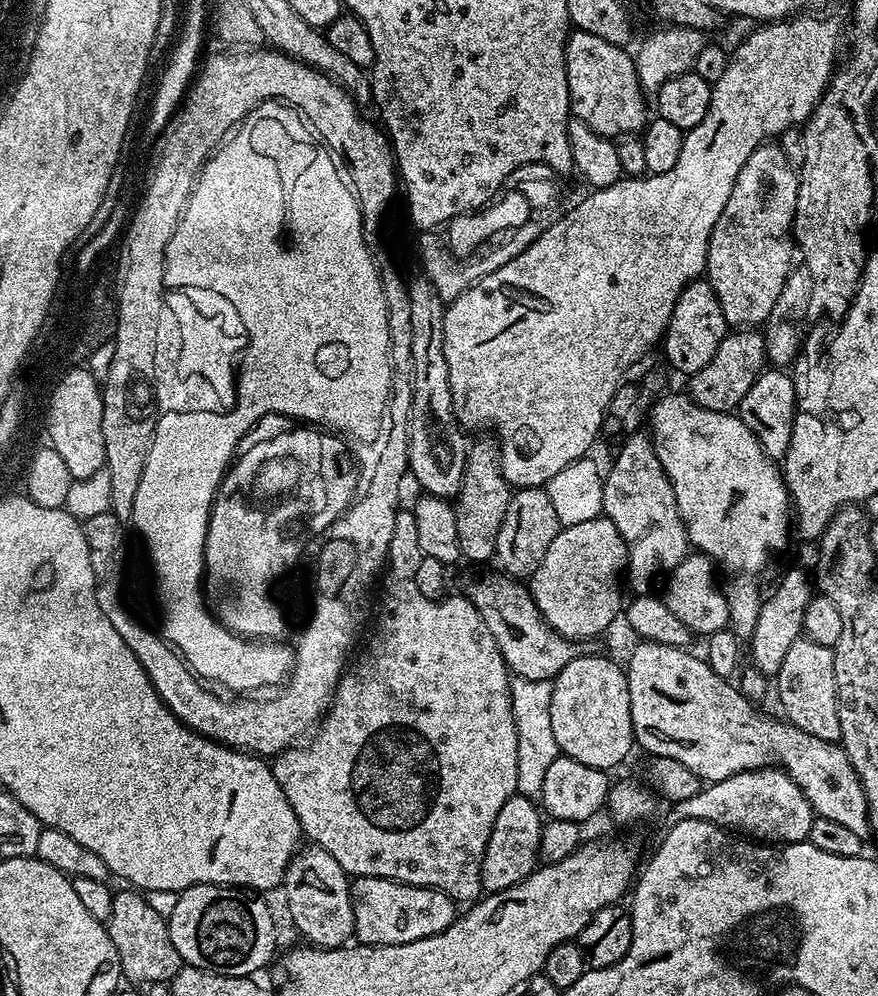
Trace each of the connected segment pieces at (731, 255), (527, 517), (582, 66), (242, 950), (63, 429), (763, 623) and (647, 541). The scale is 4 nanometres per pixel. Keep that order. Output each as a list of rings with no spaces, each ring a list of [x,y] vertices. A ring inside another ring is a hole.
[[[765,142],[752,151],[750,158],[746,158],[746,166],[738,170],[734,190],[730,190],[730,198],[726,202],[726,210],[722,210],[708,243],[706,279],[722,306],[724,320],[736,330],[752,330],[763,325],[770,310],[774,310],[774,302],[778,302],[778,294],[782,294],[782,286],[786,286],[786,278],[794,270],[792,219],[796,213],[800,178],[794,164],[792,168],[788,161],[787,154],[776,144],[779,143]]]
[[[543,487],[517,489],[510,497],[497,536],[494,558],[501,567],[499,569],[513,579],[529,579],[542,562],[543,555],[550,548],[550,543],[560,532],[561,527],[547,489]]]
[[[573,31],[568,38],[568,45],[564,48],[564,69],[566,70],[566,82],[568,83],[568,102],[570,105],[570,112],[573,117],[584,120],[596,131],[598,134],[607,136],[609,138],[619,138],[621,136],[630,136],[639,133],[645,127],[646,121],[649,119],[650,113],[644,109],[644,97],[646,91],[643,85],[640,84],[639,76],[636,73],[636,62],[631,55],[627,56],[625,49],[618,44],[611,44],[606,42],[606,38],[598,38],[594,34],[586,34],[585,32]]]
[[[199,884],[179,893],[174,912],[166,919],[170,930],[170,942],[178,950],[181,961],[189,968],[201,968],[227,976],[252,976],[264,968],[276,952],[276,920],[263,900],[263,895],[227,884]]]
[[[72,368],[55,381],[56,389],[48,400],[48,436],[51,447],[62,454],[66,470],[73,480],[90,478],[104,467],[104,443],[102,442],[102,402],[104,393],[101,381],[87,368]]]
[[[792,568],[780,580],[780,585],[760,605],[760,613],[754,625],[754,632],[746,641],[746,648],[752,651],[751,663],[757,671],[768,678],[775,677],[777,670],[782,666],[782,658],[786,658],[786,650],[801,635],[804,625],[804,611],[814,595],[810,576],[800,568]]]
[[[651,435],[625,436],[620,446],[612,469],[607,469],[604,476],[603,515],[618,526],[618,534],[628,547],[627,583],[629,580],[636,590],[644,590],[655,576],[663,577],[689,555],[688,531],[678,514],[672,483],[662,470],[662,462],[658,462]]]

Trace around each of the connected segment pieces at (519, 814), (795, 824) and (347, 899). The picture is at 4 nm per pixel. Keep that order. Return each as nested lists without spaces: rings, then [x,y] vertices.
[[[517,794],[504,803],[502,810],[498,810],[498,818],[494,818],[494,830],[490,830],[490,842],[486,842],[480,867],[480,886],[485,893],[506,890],[536,871],[543,829],[542,812],[533,797]]]
[[[774,766],[742,771],[728,779],[713,781],[694,797],[673,803],[669,809],[667,825],[686,819],[706,820],[770,844],[803,843],[814,819],[812,807],[801,788]]]
[[[304,846],[297,851],[284,872],[282,893],[288,903],[288,916],[292,924],[305,936],[309,945],[318,948],[343,948],[354,936],[354,910],[352,889],[347,872],[315,846]]]

